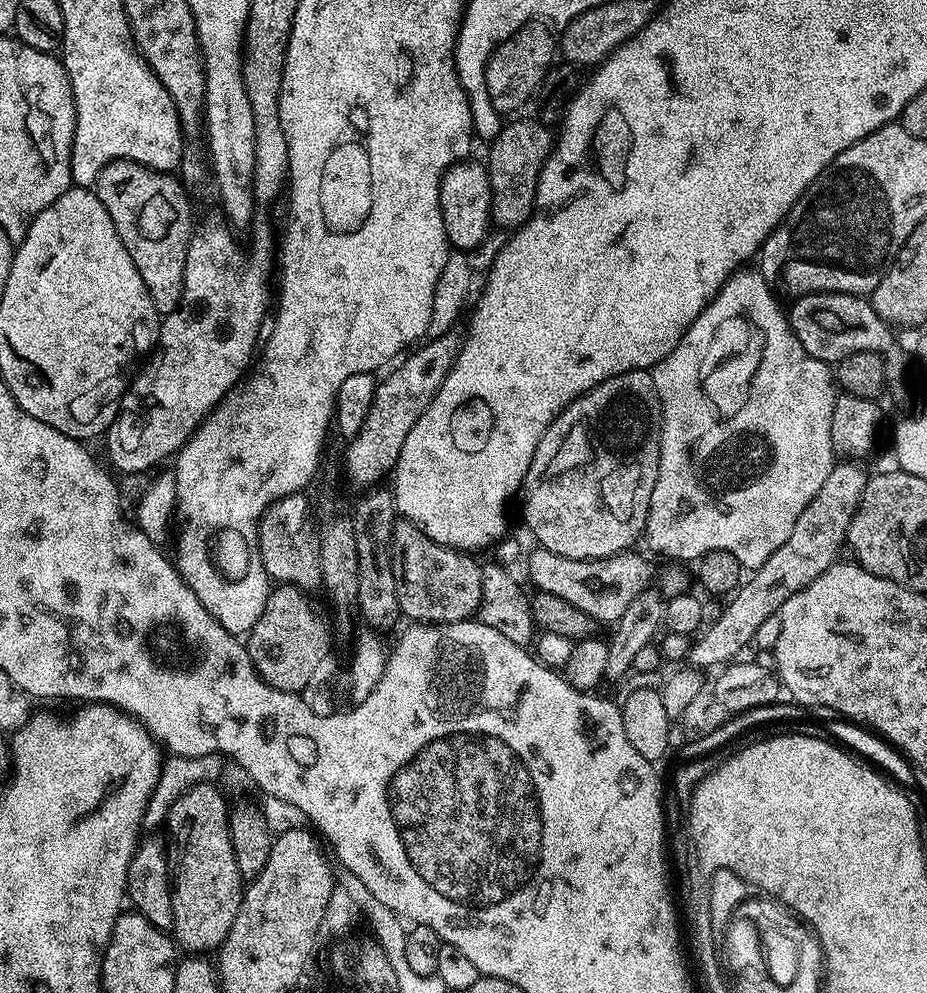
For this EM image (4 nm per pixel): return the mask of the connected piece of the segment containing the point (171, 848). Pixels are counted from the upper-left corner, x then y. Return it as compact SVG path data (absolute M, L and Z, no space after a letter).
M215 783L199 784L186 790L186 794L182 794L178 802L174 802L166 821L166 829L172 835L172 841L169 839L166 844L174 906L171 931L174 933L175 943L183 951L185 948L185 953L188 954L208 954L211 948L212 951L219 949L234 926L234 918L238 918L240 900L244 896L245 885L238 870L238 862L234 862L234 846L230 842L230 804L229 801L224 801L223 794L216 787Z

